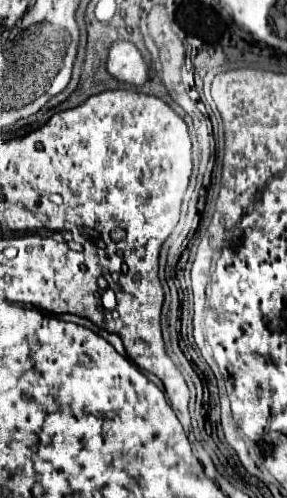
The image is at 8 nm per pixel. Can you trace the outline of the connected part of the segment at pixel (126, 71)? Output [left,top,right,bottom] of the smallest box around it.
[107,40,147,86]

